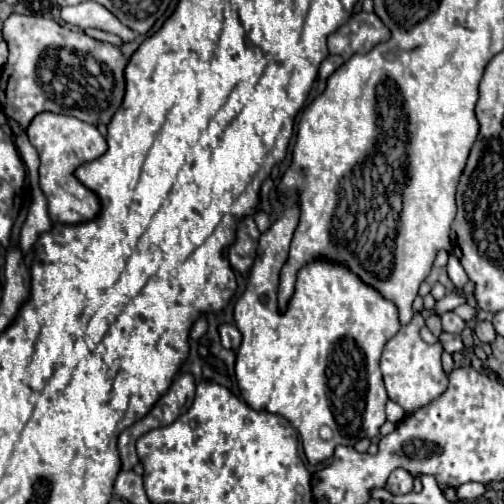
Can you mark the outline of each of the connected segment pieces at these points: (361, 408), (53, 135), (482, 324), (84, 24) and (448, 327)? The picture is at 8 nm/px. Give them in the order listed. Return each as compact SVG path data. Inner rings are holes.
M293 200L293 204L259 240L257 260L253 264L247 290L235 302L235 326L243 334L243 342L237 350L235 376L243 400L255 410L267 410L271 414L287 418L301 434L307 460L311 464L319 464L333 456L335 446L353 446L365 436L373 438L385 424L385 404L389 396L383 384L383 374L379 372L379 360L387 340L393 338L399 330L399 318L397 308L395 304L391 304L391 300L383 300L383 296L379 296L379 292L375 292L375 288L371 288L369 284L363 284L363 280L359 280L355 272L327 258L315 258L297 272L295 292L285 312L281 312L277 306L279 276L283 264L287 262L289 244L297 224L299 202ZM323 426L329 426L333 430L331 440L323 440L319 436L319 430Z
M41 112L27 126L27 136L41 158L39 188L47 198L49 218L53 222L61 222L61 224L77 224L77 222L85 222L85 220L95 218L99 212L99 200L91 190L87 190L73 176L73 172L81 164L99 158L107 150L107 142L99 134L99 130L83 120L75 120L73 116L63 116L63 114L55 114L55 112Z
M479 320L477 326L475 326L475 336L477 336L483 344L491 344L491 342L495 342L497 332L495 332L495 328L493 328L491 322L487 322L487 320Z
M81 2L75 6L65 6L65 8L61 8L61 18L67 24L73 24L81 30L99 28L105 32L113 32L123 42L131 42L135 38L135 32L131 32L131 28L121 24L119 18L115 18L107 8L103 8L97 2Z
M448 311L440 318L445 332L460 334L465 326L464 321L454 311Z

